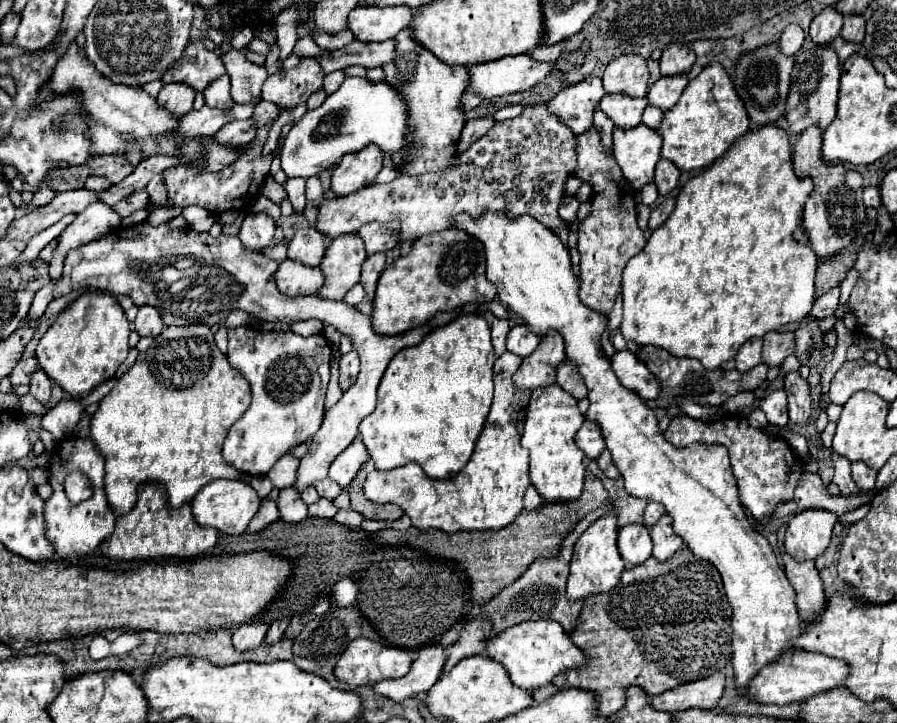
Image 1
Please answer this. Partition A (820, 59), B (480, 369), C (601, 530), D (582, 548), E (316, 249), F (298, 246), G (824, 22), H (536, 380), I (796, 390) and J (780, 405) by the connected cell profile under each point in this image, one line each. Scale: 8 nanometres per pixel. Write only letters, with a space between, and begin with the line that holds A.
A
B
C D
E F
G
H
I
J

